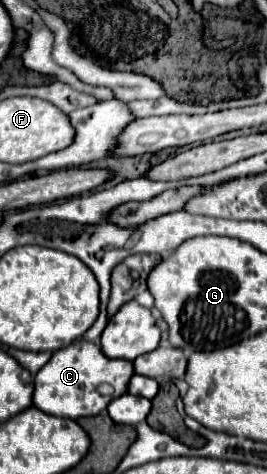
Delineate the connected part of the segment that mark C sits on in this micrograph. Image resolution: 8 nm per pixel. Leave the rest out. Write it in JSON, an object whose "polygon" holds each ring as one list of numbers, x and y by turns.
{"polygon":[[77,340,71,346,57,350,51,360,37,372,33,404,45,414,59,418,77,420,83,416,95,416,105,410,113,398,119,398,127,392,133,374,133,362,109,360,95,342]]}

